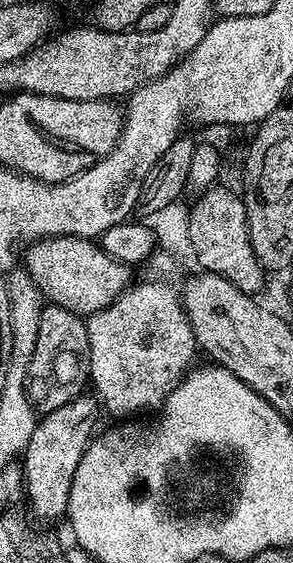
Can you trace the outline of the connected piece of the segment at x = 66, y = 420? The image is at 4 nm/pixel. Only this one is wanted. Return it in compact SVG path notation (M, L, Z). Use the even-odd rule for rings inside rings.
M82 395L38 420L23 454L23 472L27 505L32 516L34 513L39 520L53 521L66 516L75 467L79 467L79 459L83 459L85 449L95 436L93 424L97 421L97 409L99 413L96 396Z

